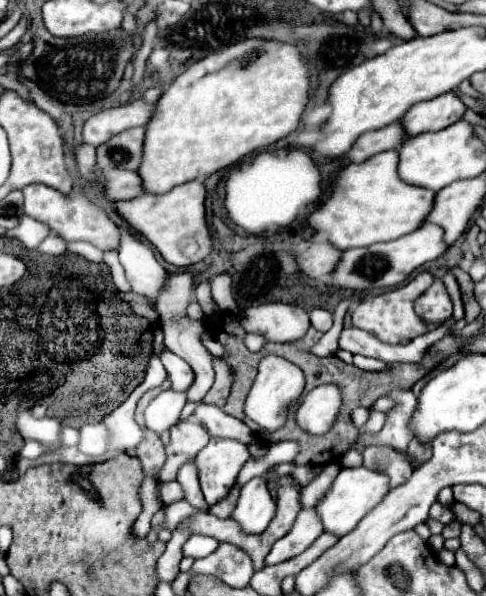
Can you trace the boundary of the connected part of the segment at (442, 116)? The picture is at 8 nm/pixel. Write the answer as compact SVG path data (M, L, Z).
M454 92L442 94L438 98L432 98L430 102L418 102L414 104L406 116L402 118L400 126L404 130L404 140L424 132L442 130L454 122L458 122L464 114L464 104Z

